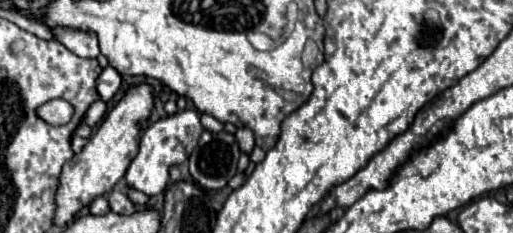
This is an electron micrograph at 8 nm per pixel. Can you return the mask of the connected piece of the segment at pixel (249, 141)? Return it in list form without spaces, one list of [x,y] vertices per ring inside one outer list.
[[[238,128],[238,132],[236,132],[234,136],[236,136],[238,144],[240,144],[240,150],[246,152],[246,154],[250,154],[252,148],[254,148],[254,134],[252,134],[252,130],[248,130],[248,128]]]

